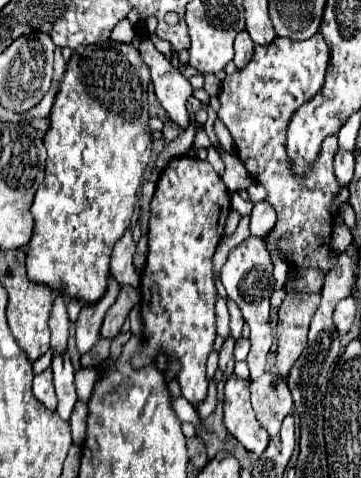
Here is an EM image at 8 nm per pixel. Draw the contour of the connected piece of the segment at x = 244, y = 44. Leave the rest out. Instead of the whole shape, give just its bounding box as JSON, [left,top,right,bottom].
[234,31,254,67]

